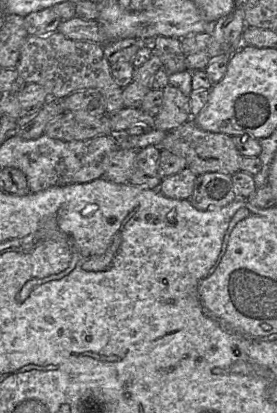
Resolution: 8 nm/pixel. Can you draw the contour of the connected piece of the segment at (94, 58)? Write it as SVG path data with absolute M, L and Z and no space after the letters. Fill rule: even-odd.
M55 31L46 36L28 35L21 47L16 70L24 84L42 85L50 99L62 99L75 91L95 88L103 96L106 114L111 115L124 108L124 103L123 88L113 78L110 67L102 44L73 40Z

